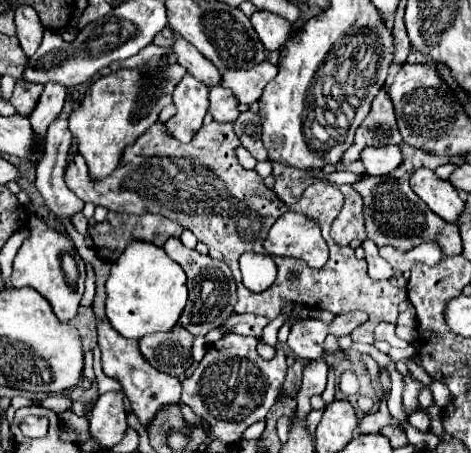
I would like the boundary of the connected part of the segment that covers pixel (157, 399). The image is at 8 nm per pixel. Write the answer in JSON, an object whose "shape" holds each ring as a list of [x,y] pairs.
{"shape":[[[104,321],[102,325],[98,325],[98,347],[102,351],[102,369],[108,377],[120,381],[122,389],[124,389],[124,395],[128,397],[130,405],[132,405],[132,411],[138,415],[140,423],[142,425],[148,425],[148,421],[154,417],[154,413],[162,407],[162,405],[168,405],[168,403],[178,403],[180,401],[180,391],[182,391],[182,385],[176,377],[168,375],[168,373],[162,373],[162,371],[156,371],[148,359],[144,359],[140,355],[140,349],[138,349],[138,341],[134,339],[126,339],[122,337],[120,333],[116,333],[108,321]]]}

